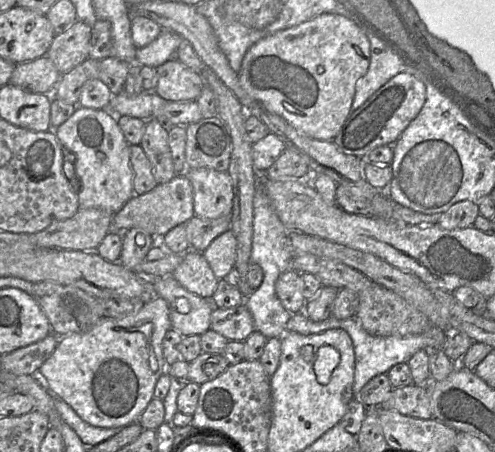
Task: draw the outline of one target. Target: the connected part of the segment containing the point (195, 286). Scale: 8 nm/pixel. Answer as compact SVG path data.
M194 250L183 254L182 262L172 275L186 290L208 300L219 282L203 254Z

